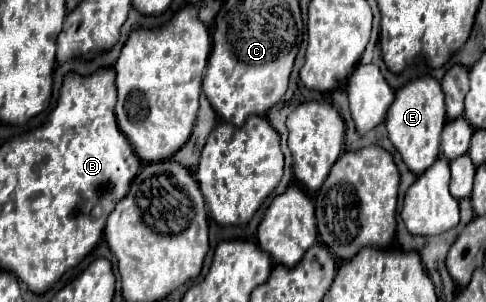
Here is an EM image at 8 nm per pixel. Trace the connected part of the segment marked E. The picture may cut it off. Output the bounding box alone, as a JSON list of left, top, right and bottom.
[386,76,446,176]

